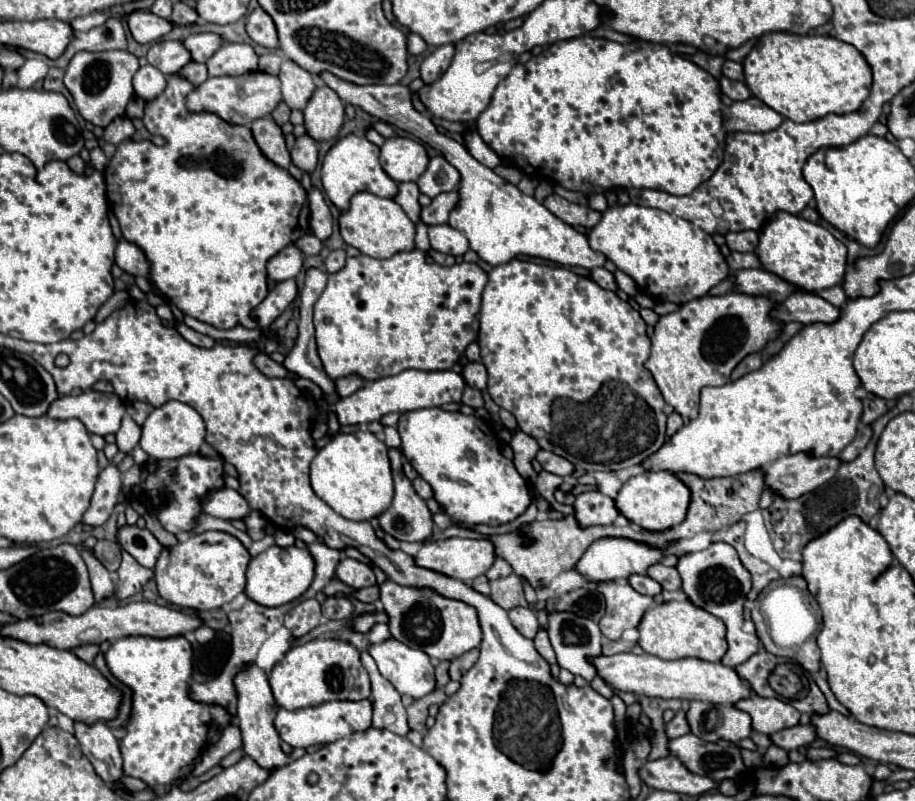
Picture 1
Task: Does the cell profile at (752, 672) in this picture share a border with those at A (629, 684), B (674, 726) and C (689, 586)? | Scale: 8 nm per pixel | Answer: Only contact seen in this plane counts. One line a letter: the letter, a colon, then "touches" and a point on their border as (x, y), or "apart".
A: touches (744, 679)
B: apart
C: touches (748, 658)

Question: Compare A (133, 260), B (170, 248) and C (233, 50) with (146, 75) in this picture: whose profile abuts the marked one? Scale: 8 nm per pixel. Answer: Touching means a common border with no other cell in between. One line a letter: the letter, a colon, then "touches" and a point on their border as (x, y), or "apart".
A: apart
B: touches (161, 91)
C: apart

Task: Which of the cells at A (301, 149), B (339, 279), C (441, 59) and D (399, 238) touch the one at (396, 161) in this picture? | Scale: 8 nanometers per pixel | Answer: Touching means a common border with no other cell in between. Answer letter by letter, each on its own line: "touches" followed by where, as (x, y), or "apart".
A: apart
B: apart
C: apart
D: apart

